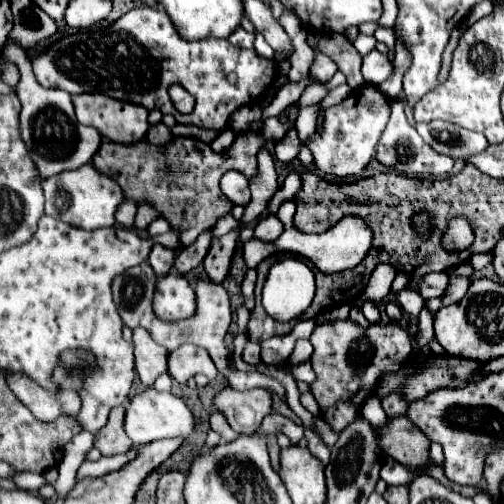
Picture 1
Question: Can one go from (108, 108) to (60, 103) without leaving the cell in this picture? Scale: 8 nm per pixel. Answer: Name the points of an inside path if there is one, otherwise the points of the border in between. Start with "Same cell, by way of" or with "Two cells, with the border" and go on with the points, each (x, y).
Two cells, with the border (71, 96), (71, 100), (73, 101), (73, 106), (78, 121), (80, 121), (82, 125), (89, 125), (98, 129), (98, 131), (102, 133), (104, 141)

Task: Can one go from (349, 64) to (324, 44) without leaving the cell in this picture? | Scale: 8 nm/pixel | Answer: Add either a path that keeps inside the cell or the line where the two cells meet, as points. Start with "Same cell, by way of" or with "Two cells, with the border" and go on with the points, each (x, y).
Same cell, by way of (335, 55)

